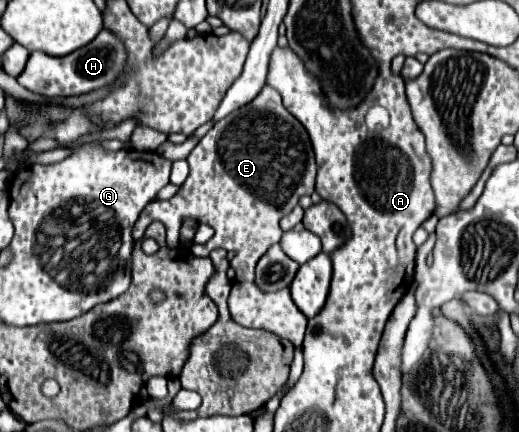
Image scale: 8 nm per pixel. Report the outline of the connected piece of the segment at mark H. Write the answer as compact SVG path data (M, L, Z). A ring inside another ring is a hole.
M102 30L90 44L62 58L48 56L44 52L32 52L22 74L16 80L20 86L44 98L70 98L110 86L124 70L124 64L126 64L126 50L122 42L112 32Z

